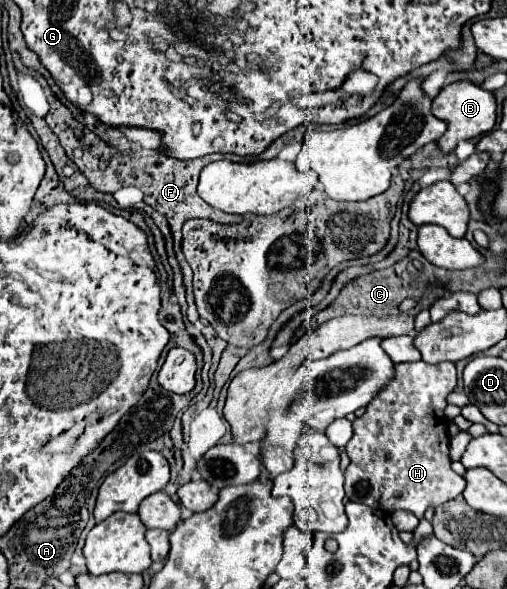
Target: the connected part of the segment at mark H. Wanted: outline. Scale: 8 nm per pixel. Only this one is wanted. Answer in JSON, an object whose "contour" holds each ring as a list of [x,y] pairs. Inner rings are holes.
{"contour":[[[425,361],[401,363],[395,369],[395,379],[367,405],[365,413],[353,421],[353,437],[345,451],[351,459],[345,471],[345,493],[347,499],[385,509],[387,513],[405,509],[423,519],[429,507],[437,507],[453,497],[461,495],[465,489],[465,479],[451,469],[449,461],[449,419],[443,409],[447,407],[447,395],[457,387],[455,363],[429,365]]]}

